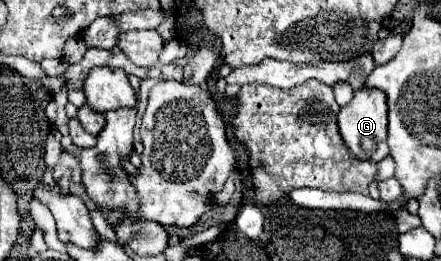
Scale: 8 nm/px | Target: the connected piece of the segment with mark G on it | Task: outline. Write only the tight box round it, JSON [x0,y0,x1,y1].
[339,89,389,163]

